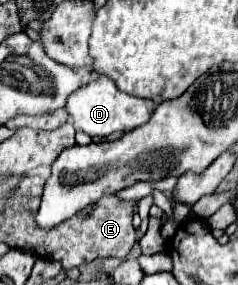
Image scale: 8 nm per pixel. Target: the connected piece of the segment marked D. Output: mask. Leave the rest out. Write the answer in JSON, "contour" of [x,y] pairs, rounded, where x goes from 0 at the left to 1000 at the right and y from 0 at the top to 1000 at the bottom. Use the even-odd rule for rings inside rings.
{"contour":[[[429,260],[403,267],[361,302],[303,323],[303,337],[286,337],[277,358],[277,393],[311,449],[361,463],[370,477],[462,477],[471,463],[513,463],[513,456],[555,456],[571,442],[597,442],[630,414],[639,386],[647,386],[639,351],[504,323],[479,281]]]}

